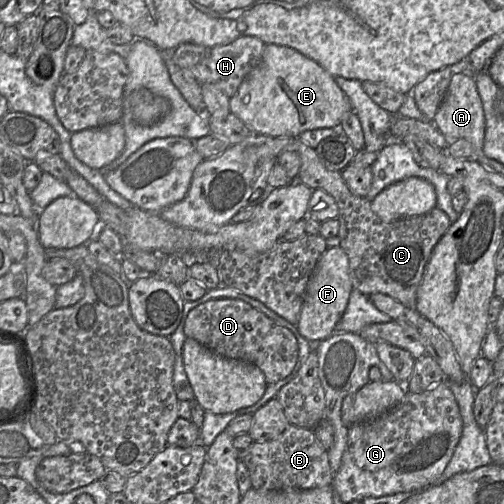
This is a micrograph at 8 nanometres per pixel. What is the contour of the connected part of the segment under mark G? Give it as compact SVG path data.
M441 383L421 392L408 392L404 399L378 417L349 426L348 440L339 470L333 476L332 489L343 503L397 493L415 493L433 485L443 474L459 443L463 421L449 383Z

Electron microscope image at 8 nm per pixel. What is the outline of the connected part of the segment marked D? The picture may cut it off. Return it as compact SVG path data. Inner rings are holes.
M212 299L195 307L186 318L184 333L220 356L255 364L264 373L268 385L286 378L298 360L298 343L293 333L240 299Z

